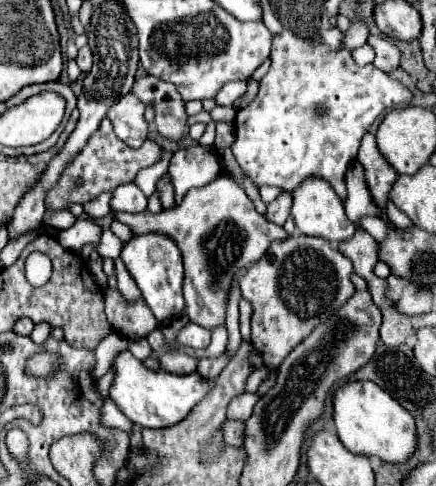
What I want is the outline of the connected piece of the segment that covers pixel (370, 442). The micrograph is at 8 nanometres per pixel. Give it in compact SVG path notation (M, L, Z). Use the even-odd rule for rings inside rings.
M346 382L332 396L332 418L340 442L354 454L378 456L384 462L406 462L416 450L414 418L376 382Z

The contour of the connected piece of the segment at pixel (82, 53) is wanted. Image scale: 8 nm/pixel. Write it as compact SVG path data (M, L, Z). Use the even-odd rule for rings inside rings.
M84 46L78 50L78 58L76 58L78 66L82 72L88 72L92 66L92 54L90 54L90 46Z

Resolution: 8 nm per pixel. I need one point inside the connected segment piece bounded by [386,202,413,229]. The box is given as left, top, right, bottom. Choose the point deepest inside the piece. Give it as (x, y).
(397, 217)

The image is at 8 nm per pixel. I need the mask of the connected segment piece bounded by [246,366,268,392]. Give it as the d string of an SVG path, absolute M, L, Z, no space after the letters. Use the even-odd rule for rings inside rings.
M262 366L260 370L254 370L248 376L248 380L246 380L246 392L256 392L258 386L260 386L260 382L266 378L266 374L268 374L268 368L266 366Z

